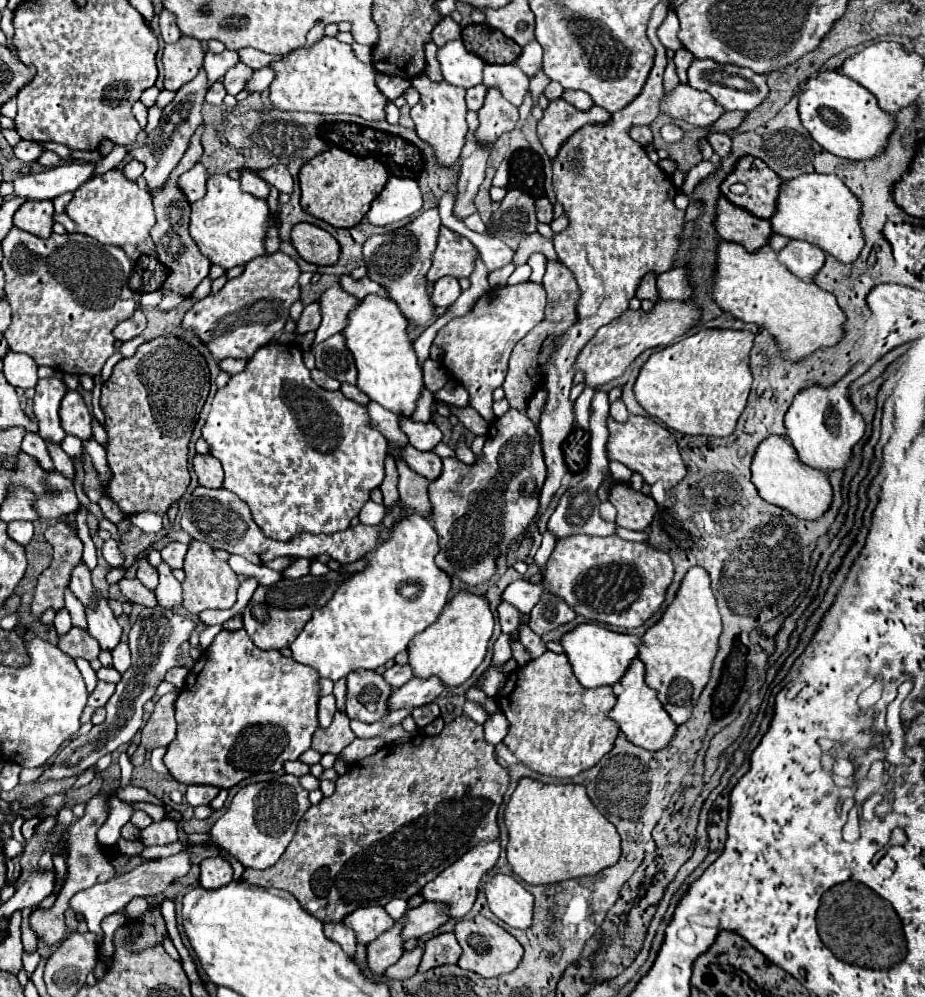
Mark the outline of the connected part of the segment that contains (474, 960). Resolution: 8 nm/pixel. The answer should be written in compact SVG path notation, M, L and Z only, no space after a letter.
M477 915L469 921L459 921L453 927L453 933L463 949L457 965L461 969L469 969L469 971L479 973L481 977L497 977L497 975L509 973L515 969L515 965L523 957L523 947L519 945L519 941L511 933L507 933L503 927L499 927L497 923L485 919L483 915Z

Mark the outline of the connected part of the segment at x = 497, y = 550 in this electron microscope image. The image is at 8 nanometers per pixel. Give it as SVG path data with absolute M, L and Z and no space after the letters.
M511 409L507 415L495 419L489 429L489 439L477 461L473 465L461 463L457 457L443 459L441 475L429 485L431 499L431 517L433 527L439 535L439 553L435 563L449 577L459 577L467 585L481 585L497 573L497 557L507 555L513 543L523 539L527 527L537 517L539 509L539 491L547 479L547 467L543 461L539 431L533 421L517 409Z

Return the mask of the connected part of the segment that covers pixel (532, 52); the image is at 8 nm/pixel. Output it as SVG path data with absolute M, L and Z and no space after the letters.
M531 41L531 43L527 43L523 47L523 51L521 51L521 55L519 55L519 59L515 63L521 67L521 71L527 77L533 77L537 73L537 69L541 67L541 53L543 53L541 45L537 41Z

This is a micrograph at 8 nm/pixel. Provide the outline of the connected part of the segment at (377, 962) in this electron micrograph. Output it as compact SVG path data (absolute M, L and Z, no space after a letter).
M405 917L367 945L367 967L373 975L383 975L385 969L403 955L403 939L399 937L403 921Z

